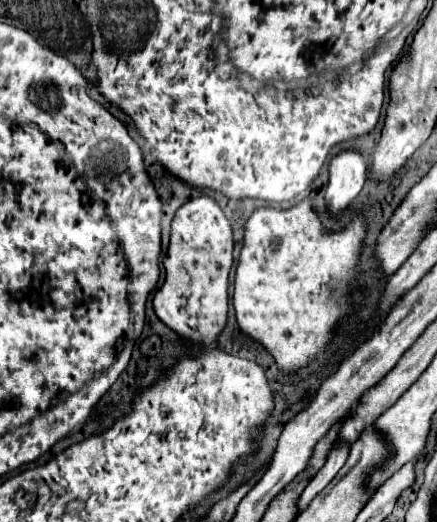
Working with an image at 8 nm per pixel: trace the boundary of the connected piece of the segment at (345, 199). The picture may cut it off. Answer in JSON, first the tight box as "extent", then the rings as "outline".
{"extent":[326,150,366,212],"outline":[[[346,150],[332,158],[328,172],[330,182],[326,186],[326,202],[334,212],[338,212],[360,194],[366,180],[366,164],[362,154]]]}

